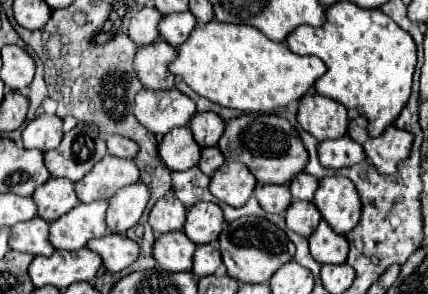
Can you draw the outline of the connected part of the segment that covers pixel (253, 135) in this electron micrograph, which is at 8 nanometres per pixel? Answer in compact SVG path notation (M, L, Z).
M242 114L240 118L230 120L218 148L226 160L246 164L260 184L288 184L288 180L300 174L308 164L308 152L298 130L286 118L276 114Z

